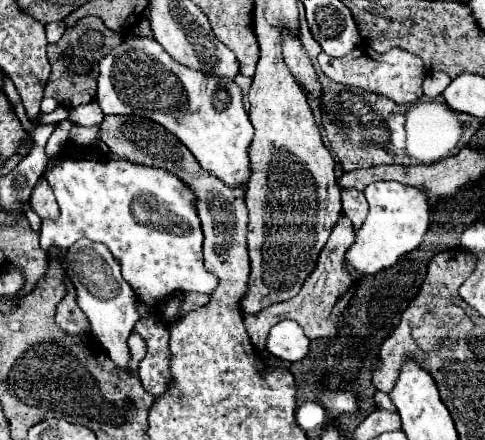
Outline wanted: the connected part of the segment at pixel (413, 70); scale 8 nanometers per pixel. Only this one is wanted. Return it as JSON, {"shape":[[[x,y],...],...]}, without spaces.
{"shape":[[[362,43],[354,51],[350,51],[346,57],[340,57],[340,59],[320,53],[318,63],[322,73],[326,73],[332,81],[390,97],[396,103],[414,103],[422,97],[422,81],[426,77],[424,63],[420,61],[420,57],[406,53],[404,49],[392,49],[380,55],[368,43]]]}

